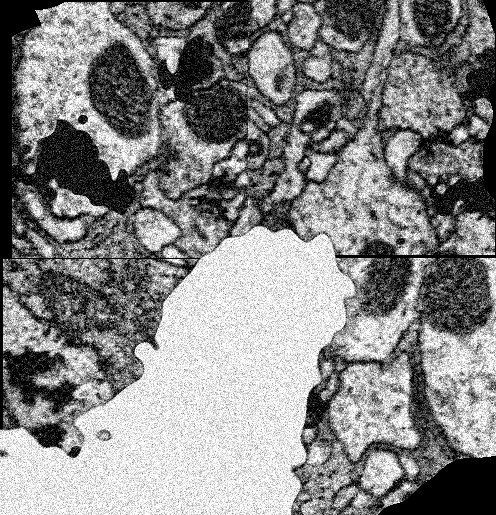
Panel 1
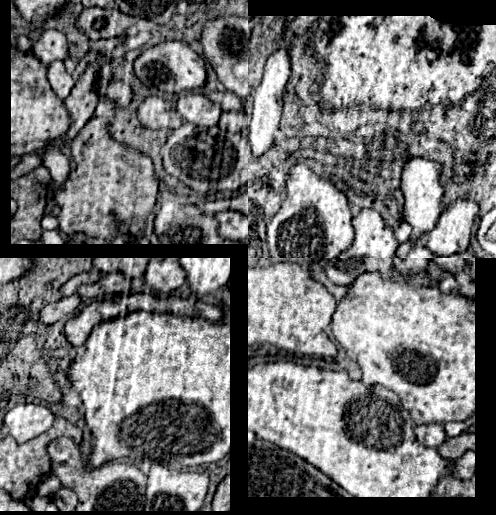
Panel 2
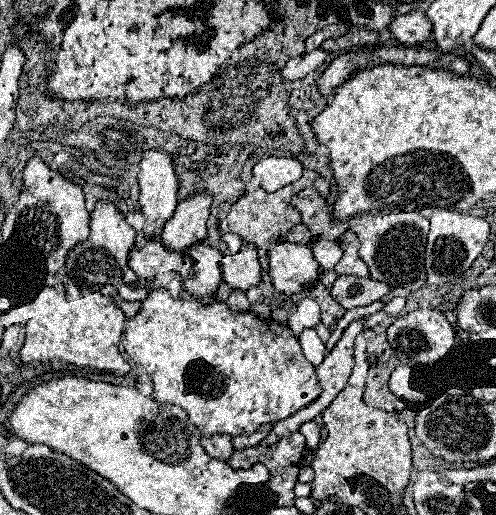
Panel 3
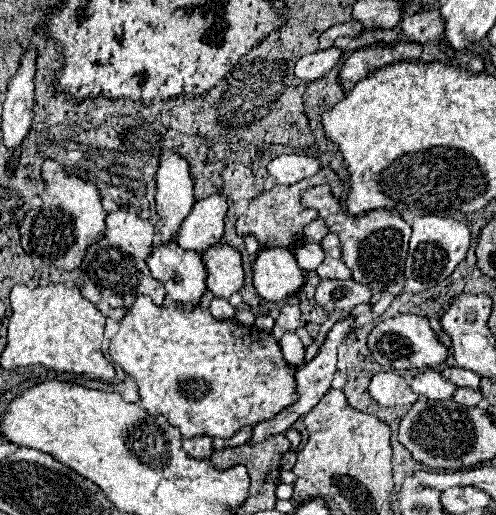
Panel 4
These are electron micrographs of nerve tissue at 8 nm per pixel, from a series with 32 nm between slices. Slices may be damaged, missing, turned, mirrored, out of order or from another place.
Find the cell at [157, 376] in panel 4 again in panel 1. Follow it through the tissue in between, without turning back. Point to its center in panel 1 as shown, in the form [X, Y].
[356, 232]

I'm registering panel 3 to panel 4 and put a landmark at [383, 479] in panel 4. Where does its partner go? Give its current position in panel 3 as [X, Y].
[400, 475]

